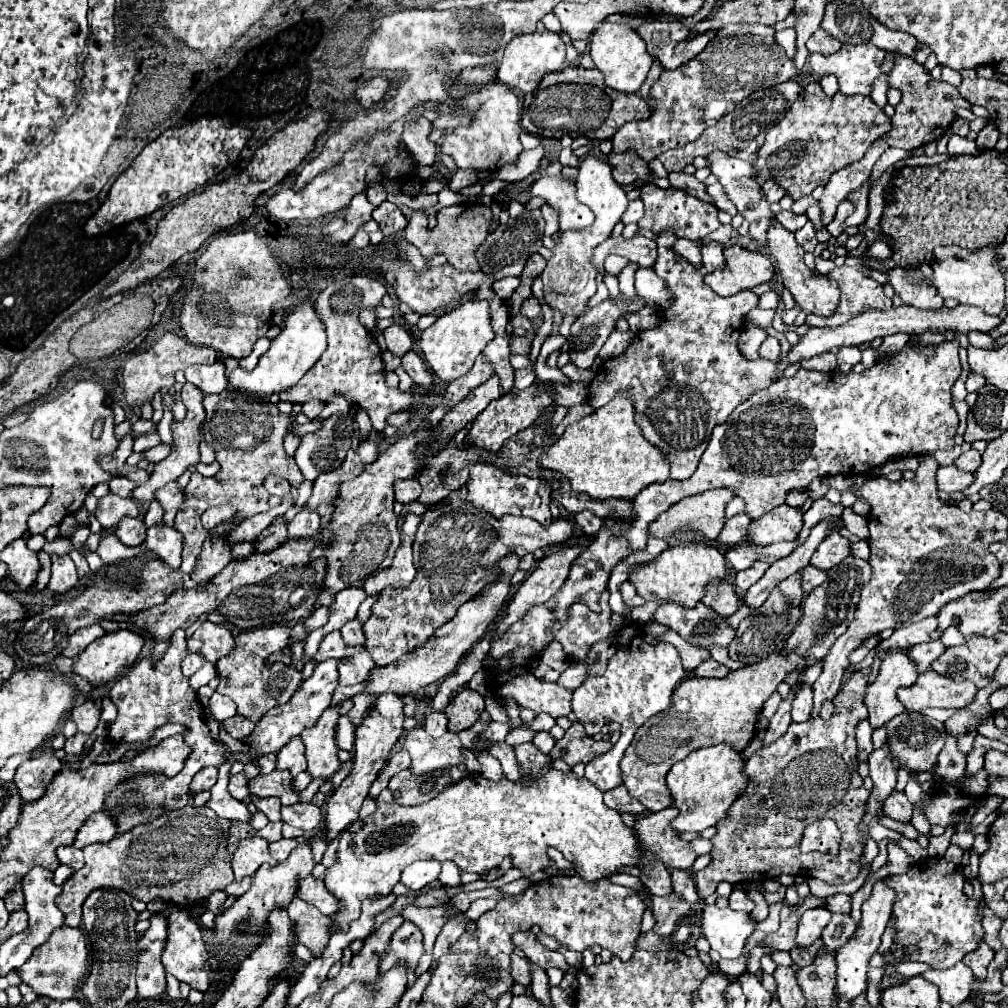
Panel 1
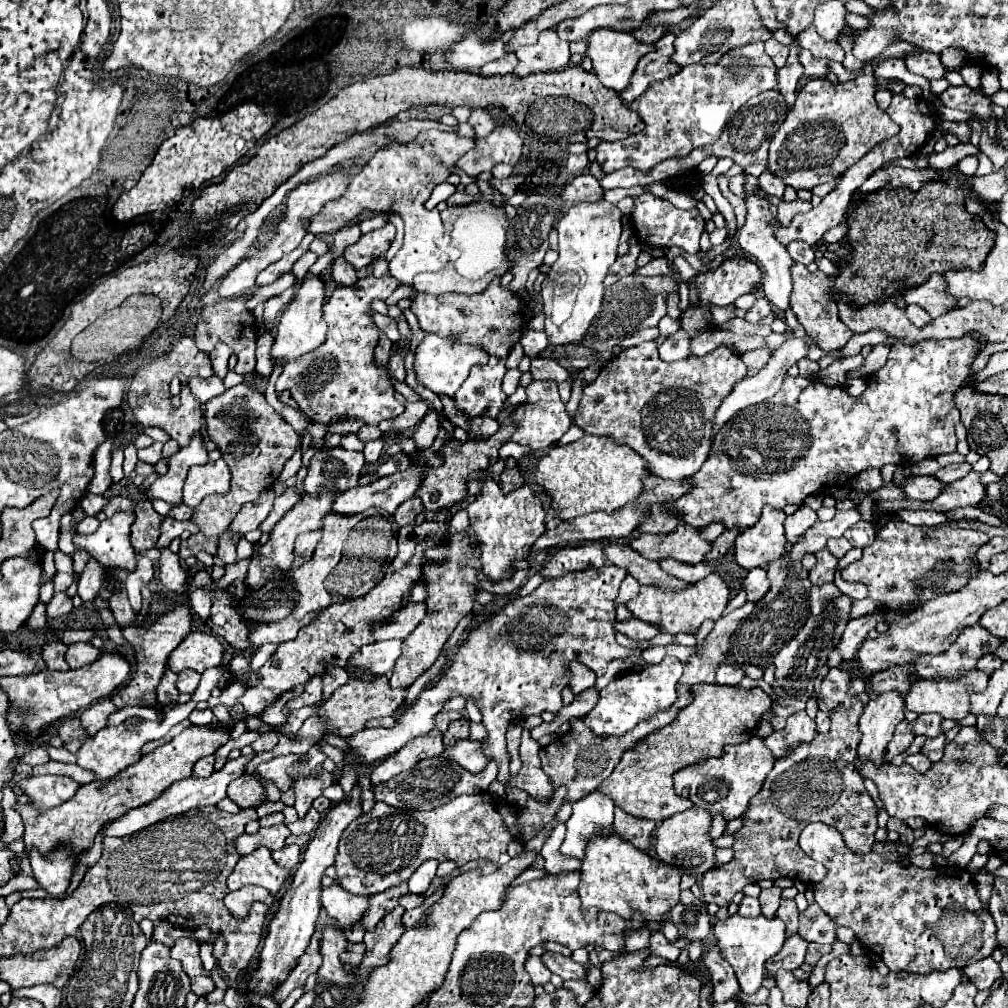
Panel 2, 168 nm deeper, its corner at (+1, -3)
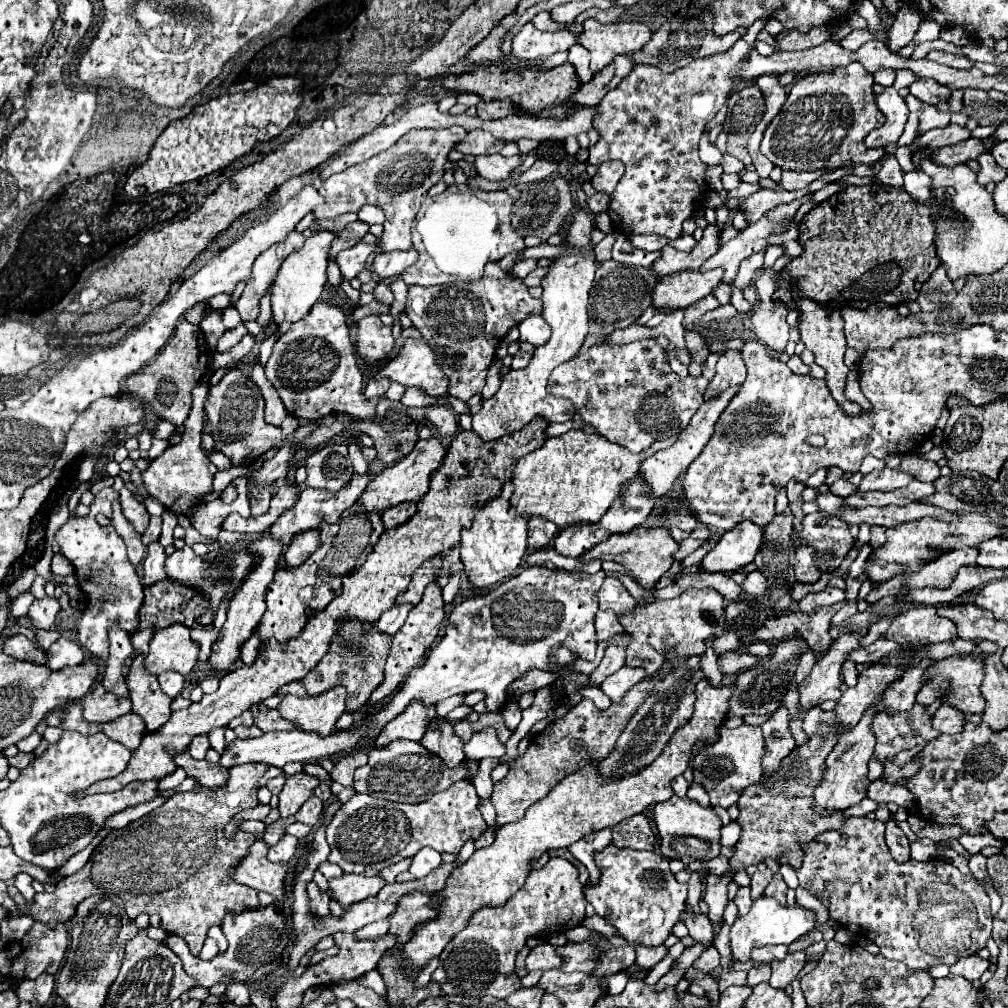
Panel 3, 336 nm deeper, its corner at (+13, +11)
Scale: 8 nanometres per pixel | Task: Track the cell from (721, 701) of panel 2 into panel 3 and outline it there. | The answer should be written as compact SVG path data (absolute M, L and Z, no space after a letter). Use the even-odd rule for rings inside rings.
M701 680L697 684L697 702L691 720L679 732L675 732L675 736L671 736L659 760L655 760L651 768L643 768L639 776L629 776L621 782L601 784L597 768L587 768L587 772L575 772L575 776L567 776L567 780L561 780L543 800L533 804L519 824L503 826L491 846L477 850L463 866L451 872L451 876L447 878L447 888L435 894L441 898L441 904L437 904L439 918L421 924L415 930L415 936L401 950L401 956L407 958L415 968L423 968L425 964L429 964L431 958L443 952L443 948L469 924L471 916L479 908L503 906L525 884L533 860L541 858L553 848L567 848L595 830L613 828L621 820L641 814L647 806L671 798L671 780L687 770L691 746L699 740L717 738L719 726L727 716L727 700L731 698L733 690L733 684L713 688L707 680Z

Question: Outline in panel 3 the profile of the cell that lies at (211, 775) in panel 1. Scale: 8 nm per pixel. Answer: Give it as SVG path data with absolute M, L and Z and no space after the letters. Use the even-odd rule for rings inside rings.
M195 736L195 738L191 740L191 744L189 744L187 750L189 750L189 754L191 754L193 758L203 760L205 754L207 754L207 750L209 750L209 740L207 740L207 736Z

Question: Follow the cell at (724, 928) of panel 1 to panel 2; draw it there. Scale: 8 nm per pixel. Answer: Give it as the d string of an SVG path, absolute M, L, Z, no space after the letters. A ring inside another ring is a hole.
M739 914L727 916L725 920L715 920L713 922L713 936L715 936L715 946L721 950L721 956L733 966L735 976L739 980L739 986L745 994L755 994L761 988L763 982L763 972L765 972L765 960L775 956L783 942L785 942L785 924L779 918L743 918Z

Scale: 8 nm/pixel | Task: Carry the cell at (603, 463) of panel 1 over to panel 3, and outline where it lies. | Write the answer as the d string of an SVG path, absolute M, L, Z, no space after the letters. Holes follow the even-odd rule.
M569 430L563 436L547 438L543 448L519 458L513 468L511 506L517 512L515 516L541 516L543 520L557 524L559 530L575 524L595 524L621 494L623 484L635 476L641 460L669 448L678 436L654 442L648 451L639 454L627 452L627 448L619 448L603 436L587 434L583 430Z

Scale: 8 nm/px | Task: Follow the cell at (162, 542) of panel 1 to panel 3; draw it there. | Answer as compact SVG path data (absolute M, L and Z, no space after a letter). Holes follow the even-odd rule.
M159 542L149 544L147 548L147 558L143 562L143 586L153 586L159 580L165 580L163 564L165 564L165 550Z

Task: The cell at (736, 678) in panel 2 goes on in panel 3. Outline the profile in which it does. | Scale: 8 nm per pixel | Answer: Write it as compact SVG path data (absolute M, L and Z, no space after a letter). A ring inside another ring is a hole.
M727 652L727 656L719 656L719 668L723 674L739 674L741 670L755 668L757 664L759 664L759 658L753 654Z

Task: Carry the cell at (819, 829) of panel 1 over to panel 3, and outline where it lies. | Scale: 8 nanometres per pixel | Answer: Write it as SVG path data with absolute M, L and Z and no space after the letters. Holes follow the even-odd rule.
M849 818L843 828L823 832L815 836L815 840L811 840L809 844L803 844L803 850L805 860L797 872L799 884L815 896L827 892L831 898L831 920L843 924L851 932L861 932L865 938L875 942L881 948L881 954L889 960L905 962L913 970L927 970L937 964L953 966L959 958L973 956L981 948L985 948L991 936L993 926L989 896L985 894L983 886L973 878L973 874L961 874L943 858L935 858L929 862L909 860L907 864L897 864L887 852L879 820ZM953 902L969 902L969 914L959 916L957 912L953 912Z

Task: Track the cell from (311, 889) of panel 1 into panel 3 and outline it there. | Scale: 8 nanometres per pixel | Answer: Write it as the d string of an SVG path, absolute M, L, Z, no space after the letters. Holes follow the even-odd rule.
M343 874L341 878L329 880L329 886L331 886L329 896L347 908L359 900L377 896L385 884L387 882L381 876L367 878L367 876L359 876L359 874Z

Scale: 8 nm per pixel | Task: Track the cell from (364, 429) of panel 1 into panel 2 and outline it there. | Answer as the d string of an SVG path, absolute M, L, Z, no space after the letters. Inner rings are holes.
M381 436L381 438L377 438L377 440L369 440L369 442L365 442L365 450L363 450L365 460L367 460L367 462L377 462L379 456L381 456L383 444L385 444L385 436Z

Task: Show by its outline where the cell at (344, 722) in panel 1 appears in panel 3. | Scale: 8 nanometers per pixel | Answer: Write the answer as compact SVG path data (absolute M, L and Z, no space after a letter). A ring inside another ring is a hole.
M265 764L233 766L225 786L201 786L199 790L169 798L161 806L161 812L147 814L121 830L113 830L79 872L57 882L53 894L41 892L29 902L15 886L9 886L9 896L19 906L17 916L31 916L33 920L55 926L71 920L75 908L93 894L129 894L131 918L143 912L159 914L161 928L167 934L183 938L191 954L199 956L209 926L221 924L223 916L231 912L259 906L255 890L231 880L231 868L249 854L251 834L239 832L229 840L223 830L235 814L257 806L257 782L261 788L268 780L281 775L285 775L282 769L270 766L267 770ZM141 898L145 898L145 902L141 902Z

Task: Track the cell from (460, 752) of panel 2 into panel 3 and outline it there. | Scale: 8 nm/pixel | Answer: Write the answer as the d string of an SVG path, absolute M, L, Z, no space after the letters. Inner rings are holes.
M485 728L479 734L473 734L465 744L465 756L483 760L483 758L501 758L505 754L505 746L499 742L495 728Z

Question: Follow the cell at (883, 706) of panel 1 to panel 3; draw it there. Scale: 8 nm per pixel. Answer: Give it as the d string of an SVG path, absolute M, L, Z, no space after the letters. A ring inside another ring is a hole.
M867 712L867 716L863 716L863 720L853 728L847 730L845 734L841 734L841 740L837 742L837 746L833 748L833 752L827 756L827 770L823 774L821 784L815 788L813 792L813 810L815 812L839 812L839 810L847 810L849 806L859 804L865 796L867 796L867 764L871 760L871 752L875 748L875 736L871 732L871 718L875 718L875 712Z

